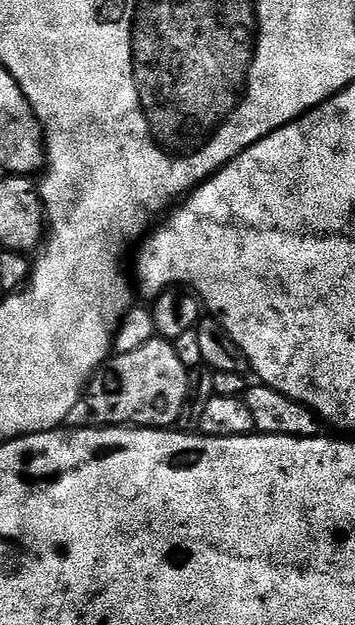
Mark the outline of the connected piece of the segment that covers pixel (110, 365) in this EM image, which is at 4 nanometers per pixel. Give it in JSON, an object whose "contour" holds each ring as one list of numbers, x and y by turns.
{"contour":[[156,339,145,343,145,347,137,351,129,351,129,355,115,353,100,365,94,377,87,383,85,405,103,427,146,427,148,429,166,429,174,426,181,415,181,407,185,407,187,398,187,378,189,370,181,359,177,359,177,351,170,341]]}

